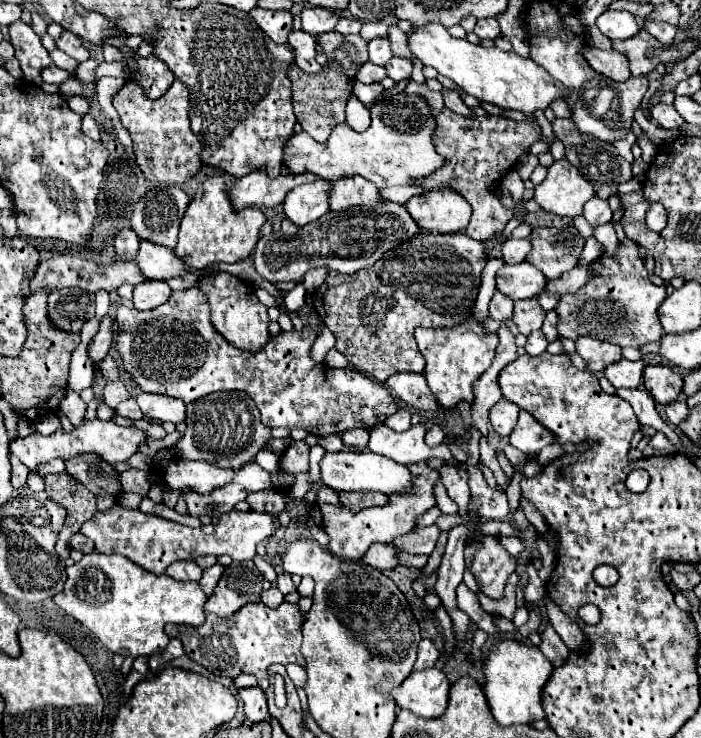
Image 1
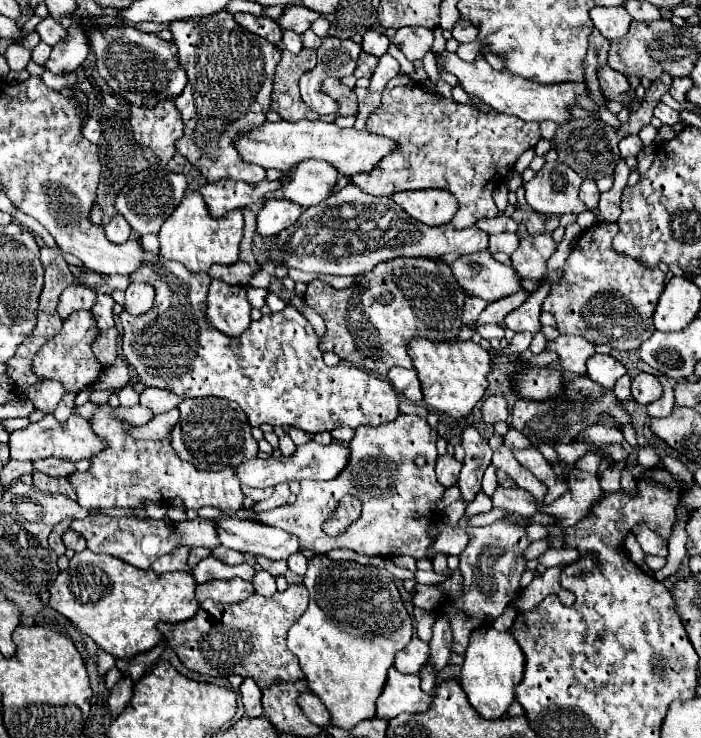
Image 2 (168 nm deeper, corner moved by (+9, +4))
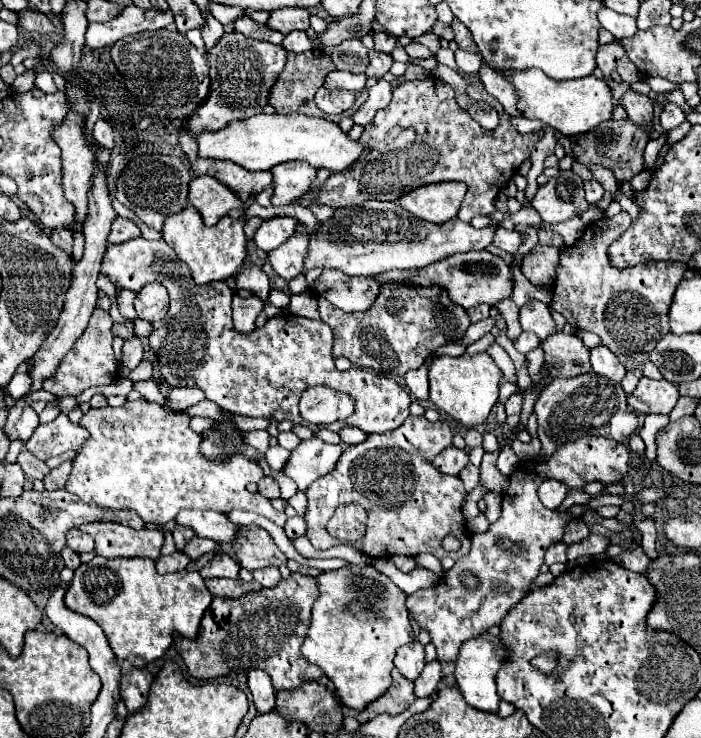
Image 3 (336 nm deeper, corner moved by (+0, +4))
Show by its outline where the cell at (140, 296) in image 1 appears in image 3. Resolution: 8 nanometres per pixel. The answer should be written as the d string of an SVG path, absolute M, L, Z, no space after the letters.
M146 284L136 300L134 300L134 306L136 306L136 314L138 318L146 320L146 322L156 322L156 320L162 320L168 312L168 292L162 284Z

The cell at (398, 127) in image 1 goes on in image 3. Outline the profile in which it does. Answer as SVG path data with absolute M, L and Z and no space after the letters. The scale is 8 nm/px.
M256 114L246 120L236 120L224 130L206 132L198 138L198 154L204 158L232 160L248 170L272 170L276 164L290 160L306 160L314 168L326 168L330 172L342 172L368 150L366 144L352 140L340 130L336 122L326 118L312 118L304 114Z

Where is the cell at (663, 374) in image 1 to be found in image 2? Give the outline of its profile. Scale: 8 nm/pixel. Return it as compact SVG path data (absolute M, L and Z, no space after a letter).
M637 374L631 384L631 398L637 404L651 404L659 400L663 394L663 386L653 374Z

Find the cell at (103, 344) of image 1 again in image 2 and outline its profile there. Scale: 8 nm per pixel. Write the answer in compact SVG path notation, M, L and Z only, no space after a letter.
M103 294L97 296L97 304L93 306L93 314L99 324L99 330L107 330L107 328L115 326L113 308L115 308L115 300L111 296L103 296Z

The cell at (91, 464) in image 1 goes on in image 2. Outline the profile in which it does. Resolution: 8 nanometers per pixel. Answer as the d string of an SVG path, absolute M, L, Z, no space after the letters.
M59 458L35 460L33 468L47 476L63 476L63 478L67 478L67 474L71 474L71 470L75 470L75 466L69 460L59 460Z

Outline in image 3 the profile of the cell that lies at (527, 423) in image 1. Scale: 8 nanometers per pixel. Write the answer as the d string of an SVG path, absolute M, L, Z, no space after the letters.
M588 372L576 378L554 378L538 396L534 404L534 414L538 418L538 438L544 448L552 452L552 446L572 442L582 436L606 436L620 444L638 428L636 412L628 410L626 392L614 380L606 380L596 372Z

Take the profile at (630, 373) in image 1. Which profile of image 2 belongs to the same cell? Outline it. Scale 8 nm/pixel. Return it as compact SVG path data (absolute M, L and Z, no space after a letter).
M593 354L587 360L587 376L607 388L613 388L613 384L627 374L625 366L617 362L613 356L603 356L603 354Z

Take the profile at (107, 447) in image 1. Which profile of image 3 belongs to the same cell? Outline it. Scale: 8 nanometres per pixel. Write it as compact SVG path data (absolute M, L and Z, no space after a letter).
M60 414L50 424L40 424L28 440L28 452L32 452L40 460L48 460L52 456L60 456L68 450L80 450L88 440L88 430L70 422L66 414Z

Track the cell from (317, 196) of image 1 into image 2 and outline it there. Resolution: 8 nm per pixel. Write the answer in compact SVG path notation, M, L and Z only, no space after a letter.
M269 200L257 214L257 234L261 238L273 238L281 230L289 228L301 216L301 212L303 208L291 204L289 200Z

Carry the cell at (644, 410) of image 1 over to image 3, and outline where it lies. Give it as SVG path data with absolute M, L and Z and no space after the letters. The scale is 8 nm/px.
M630 370L630 372L624 376L624 380L620 382L622 388L624 388L624 392L630 394L630 392L636 388L636 384L638 384L640 378L642 378L642 370Z

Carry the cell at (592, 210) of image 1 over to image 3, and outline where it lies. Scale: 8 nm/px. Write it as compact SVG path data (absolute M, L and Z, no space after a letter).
M596 180L584 182L584 190L586 190L586 200L588 200L590 204L598 202L598 200L604 196L604 188L602 188L602 184L596 182Z

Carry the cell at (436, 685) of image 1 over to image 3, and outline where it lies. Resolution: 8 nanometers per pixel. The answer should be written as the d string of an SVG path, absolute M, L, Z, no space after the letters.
M398 670L392 672L392 686L388 688L386 694L382 694L378 700L374 700L372 704L366 706L366 710L362 714L358 714L358 722L366 722L366 720L372 720L374 716L378 714L400 714L404 712L414 700L416 700L416 694L412 692L414 688L414 682L406 680Z

